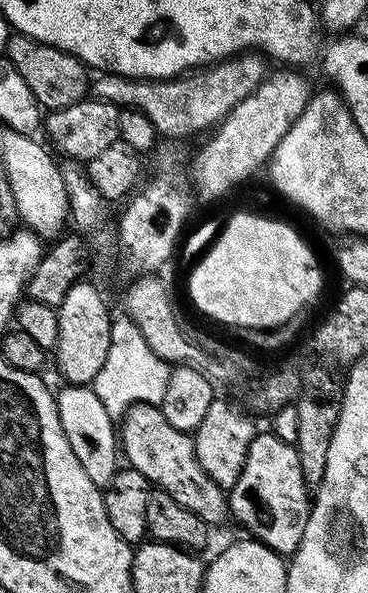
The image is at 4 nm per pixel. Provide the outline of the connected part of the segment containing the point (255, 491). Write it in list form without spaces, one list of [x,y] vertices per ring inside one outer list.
[[[270,432],[256,433],[241,476],[229,492],[229,514],[264,546],[280,556],[291,556],[305,531],[312,501],[296,447]]]

